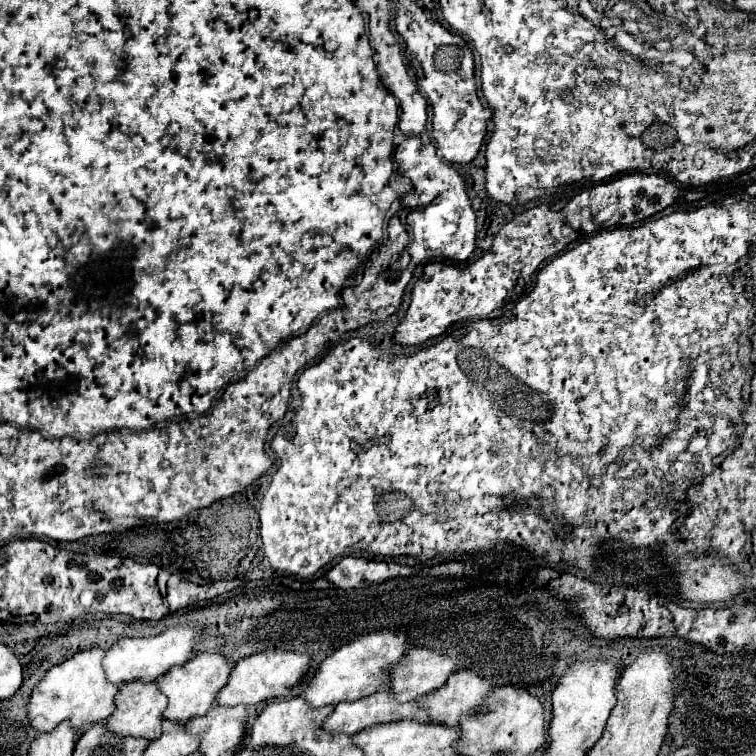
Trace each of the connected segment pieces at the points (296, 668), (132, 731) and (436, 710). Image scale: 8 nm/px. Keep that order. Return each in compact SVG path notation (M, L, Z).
M261 652L239 660L229 676L229 682L219 690L215 704L219 706L251 706L271 698L283 698L285 688L293 688L299 684L303 674L307 672L311 658L299 652Z
M129 682L123 684L115 696L115 712L105 720L107 730L111 730L117 736L135 736L135 738L145 738L145 740L155 740L159 738L161 732L161 714L167 706L165 696L157 690L155 682Z
M461 670L453 672L443 688L419 698L415 704L429 714L433 724L457 726L461 714L475 712L475 708L485 704L485 696L491 686L491 680L469 670Z

